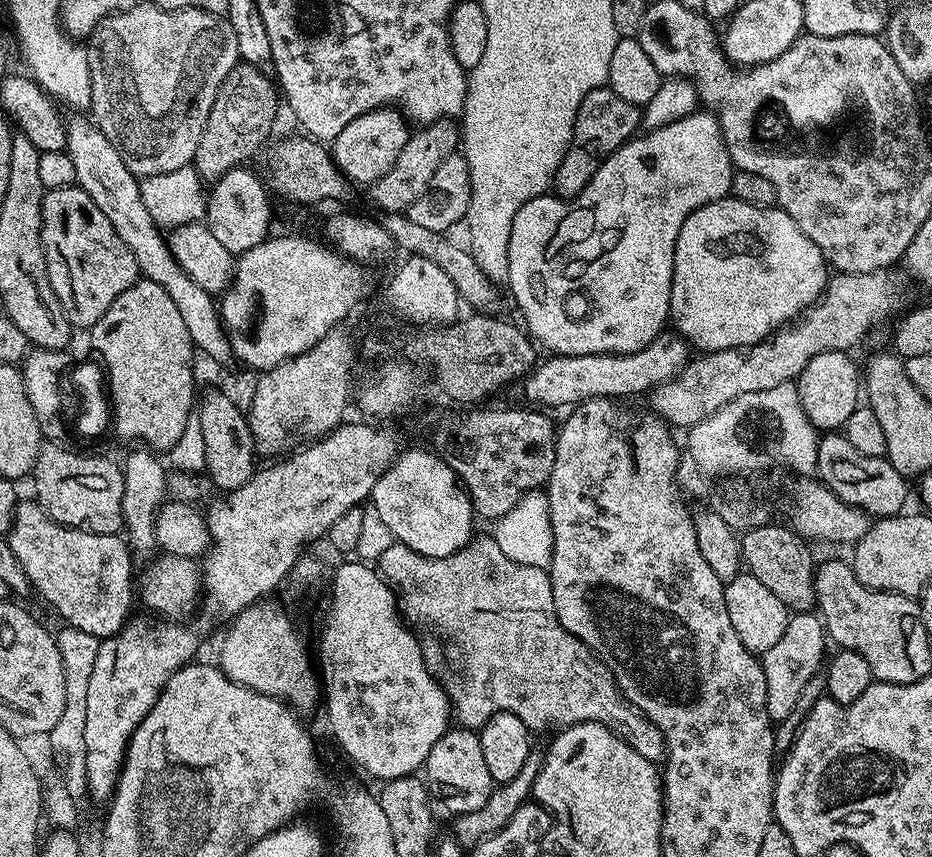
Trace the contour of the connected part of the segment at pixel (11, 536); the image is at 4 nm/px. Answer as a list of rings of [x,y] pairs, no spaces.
[[[17,503],[12,526],[6,533],[10,550],[27,574],[31,587],[40,591],[41,598],[64,619],[67,627],[100,638],[119,632],[126,620],[116,616],[116,612],[132,608],[133,553],[129,545],[119,535],[90,534],[68,528],[51,520],[39,503],[31,503]]]

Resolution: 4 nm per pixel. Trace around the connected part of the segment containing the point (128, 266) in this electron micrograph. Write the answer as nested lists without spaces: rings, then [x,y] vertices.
[[[78,186],[45,191],[40,237],[44,243],[50,286],[54,286],[54,294],[66,318],[77,329],[91,329],[98,318],[110,310],[114,298],[138,279],[134,254],[130,254],[126,242],[118,238],[114,226],[110,226],[110,218],[106,218],[106,214],[94,206],[90,194]]]

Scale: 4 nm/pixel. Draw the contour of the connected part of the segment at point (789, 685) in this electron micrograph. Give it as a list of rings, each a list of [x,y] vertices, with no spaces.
[[[798,612],[789,615],[786,631],[782,638],[762,653],[762,663],[766,674],[766,706],[770,719],[783,722],[797,711],[802,690],[821,671],[825,663],[824,644],[826,629],[823,619],[812,612]]]

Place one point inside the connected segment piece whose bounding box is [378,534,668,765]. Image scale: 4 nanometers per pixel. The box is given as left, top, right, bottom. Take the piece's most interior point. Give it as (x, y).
(487, 628)

